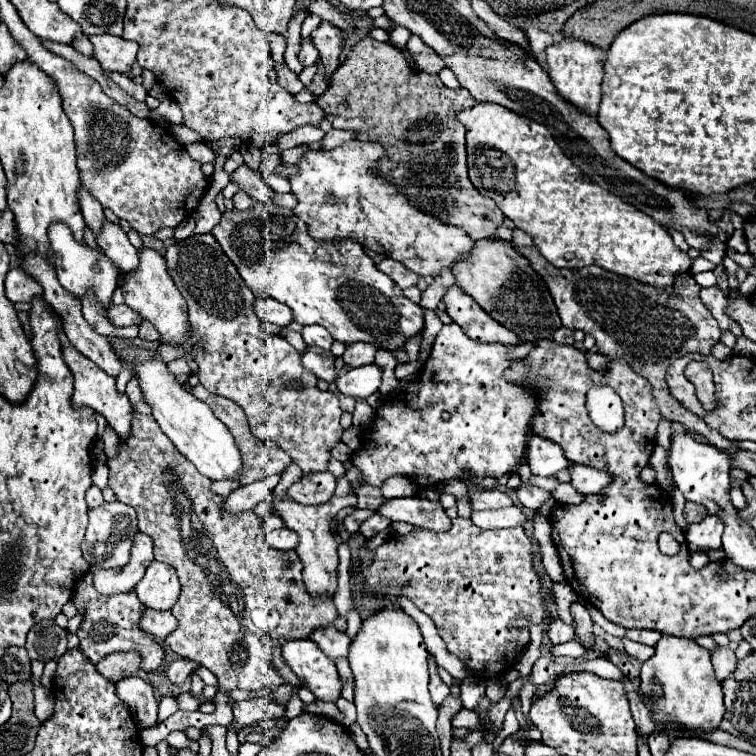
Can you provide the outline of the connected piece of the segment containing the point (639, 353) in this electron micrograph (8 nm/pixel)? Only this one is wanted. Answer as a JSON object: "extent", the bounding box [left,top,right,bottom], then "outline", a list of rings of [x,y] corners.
{"extent":[516,247,734,451],"outline":[[[516,247],[518,253],[522,253],[534,267],[536,273],[542,275],[546,281],[550,295],[558,307],[558,315],[562,319],[562,325],[568,329],[582,329],[584,333],[590,333],[596,337],[596,345],[602,355],[608,359],[624,359],[638,375],[646,377],[654,387],[654,399],[660,407],[662,417],[670,421],[682,423],[686,429],[704,435],[708,443],[722,451],[732,451],[734,443],[720,437],[718,431],[708,429],[708,425],[698,419],[698,415],[684,409],[668,391],[666,385],[666,369],[670,363],[674,363],[678,357],[686,353],[702,353],[710,355],[712,347],[720,341],[720,327],[712,313],[706,309],[706,305],[700,301],[700,285],[694,281],[692,273],[676,275],[676,293],[678,297],[666,295],[666,291],[660,291],[652,285],[640,283],[636,279],[620,277],[616,273],[610,273],[606,269],[600,269],[596,265],[584,267],[584,269],[556,269],[552,263],[548,263],[536,247]]]}

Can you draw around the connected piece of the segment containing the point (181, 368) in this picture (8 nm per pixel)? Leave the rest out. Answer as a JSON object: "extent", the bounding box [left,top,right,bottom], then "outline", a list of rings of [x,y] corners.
{"extent":[167,354,194,375],"outline":[[[194,354],[192,355],[185,355],[185,357],[177,360],[173,360],[167,363],[167,367],[170,372],[172,372],[174,375],[180,375],[180,374],[188,374],[190,375],[192,373],[190,367],[188,366],[188,361],[194,360]]]}

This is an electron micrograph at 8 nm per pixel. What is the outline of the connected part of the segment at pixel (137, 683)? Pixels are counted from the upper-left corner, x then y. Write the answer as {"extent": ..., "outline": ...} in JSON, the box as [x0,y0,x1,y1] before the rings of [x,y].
{"extent":[116,679,158,728],"outline":[[[122,679],[116,683],[116,693],[128,705],[138,728],[151,728],[158,723],[158,703],[144,679]]]}

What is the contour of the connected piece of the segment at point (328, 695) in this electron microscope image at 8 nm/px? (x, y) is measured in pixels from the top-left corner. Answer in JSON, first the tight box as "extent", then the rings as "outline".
{"extent":[282,639,342,701],"outline":[[[312,639],[288,641],[282,647],[284,661],[298,675],[300,683],[308,687],[320,701],[336,701],[342,691],[342,681],[338,677],[336,665]]]}

